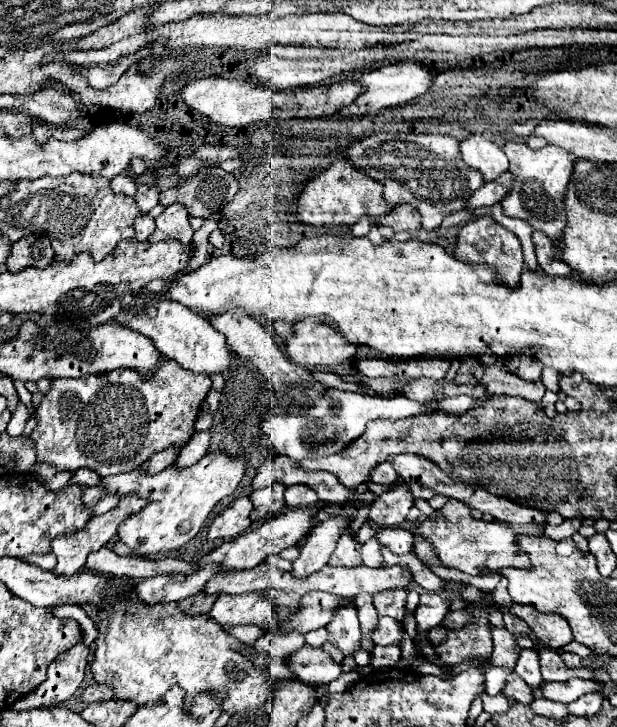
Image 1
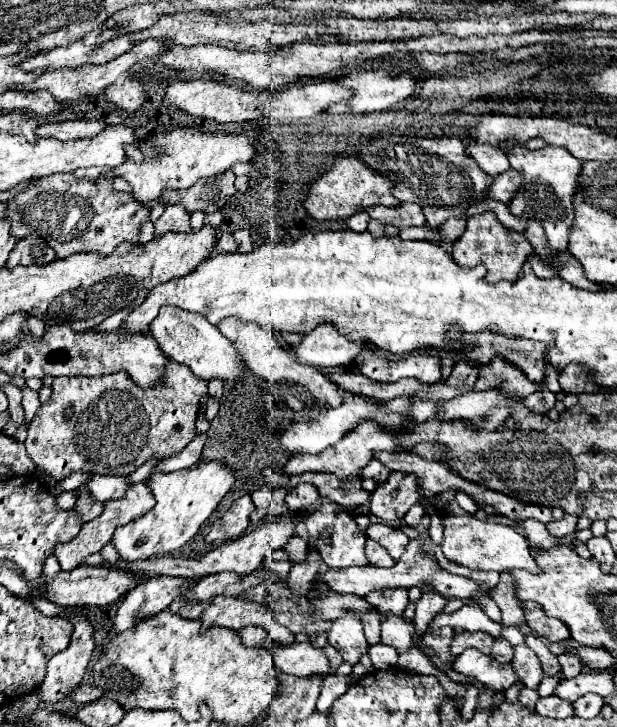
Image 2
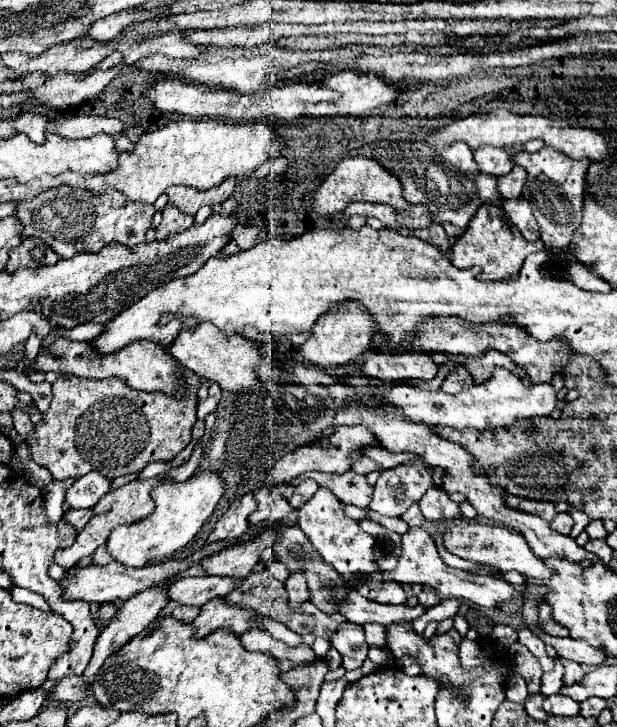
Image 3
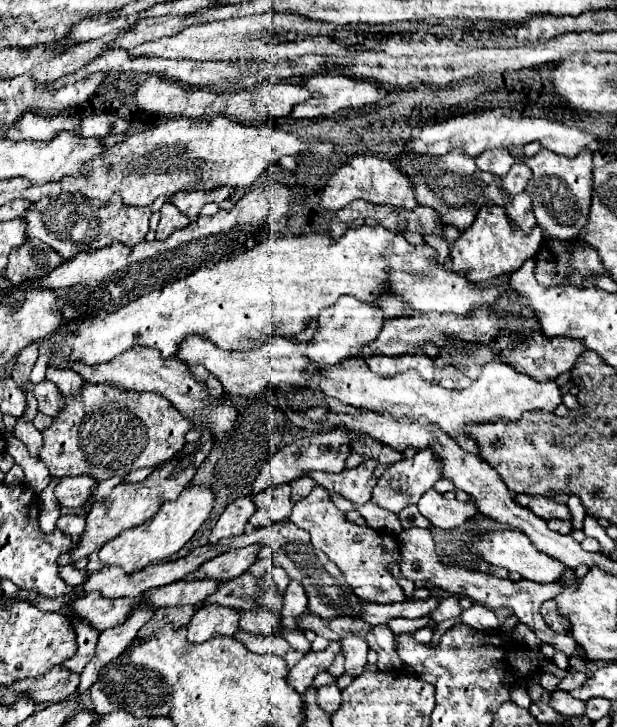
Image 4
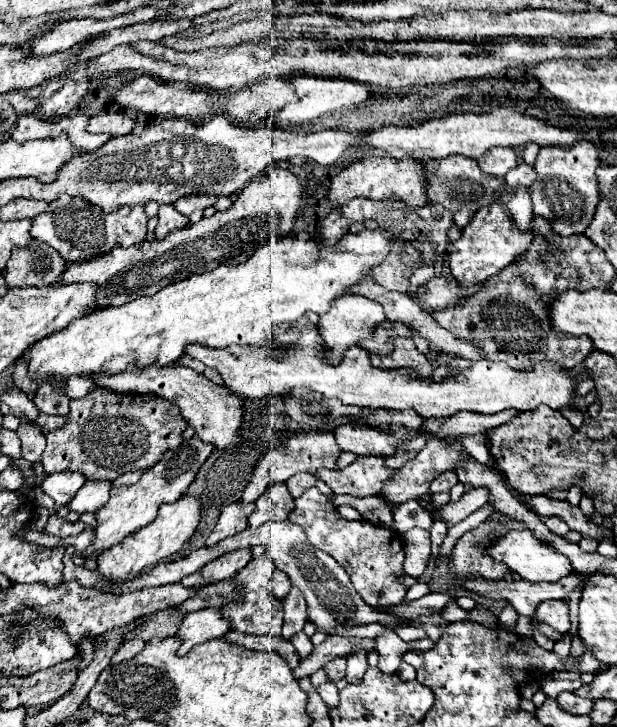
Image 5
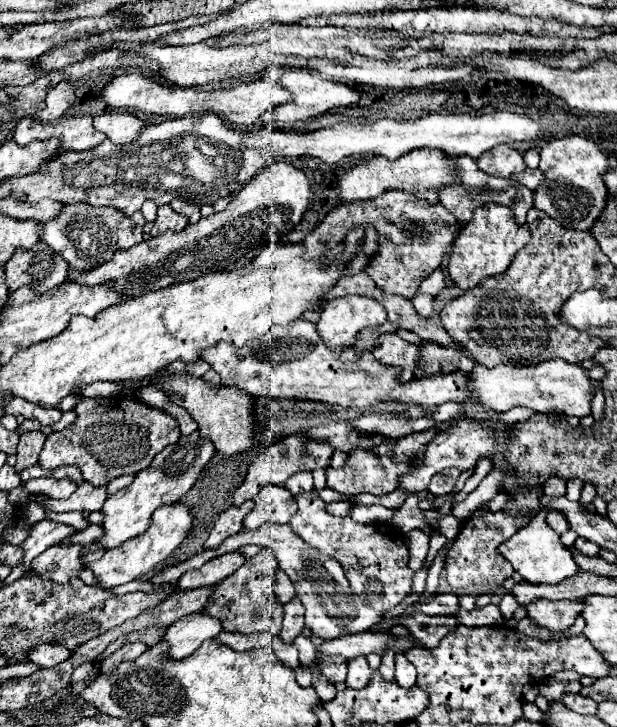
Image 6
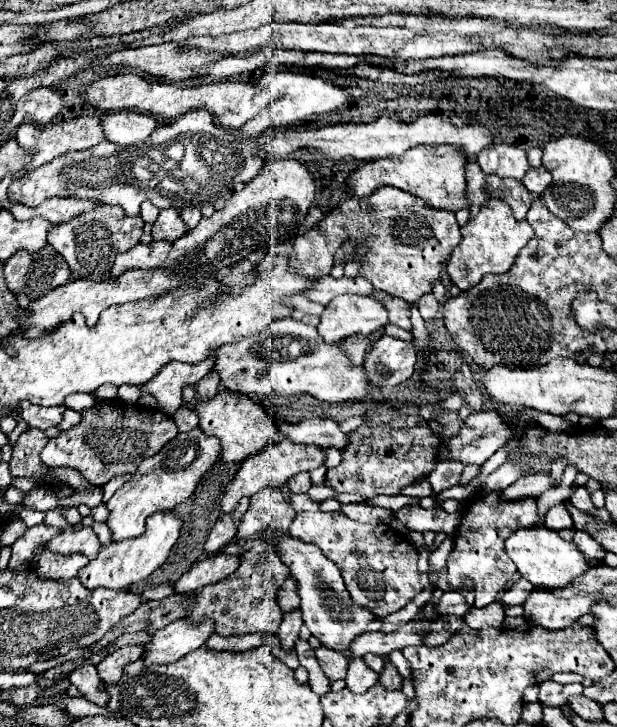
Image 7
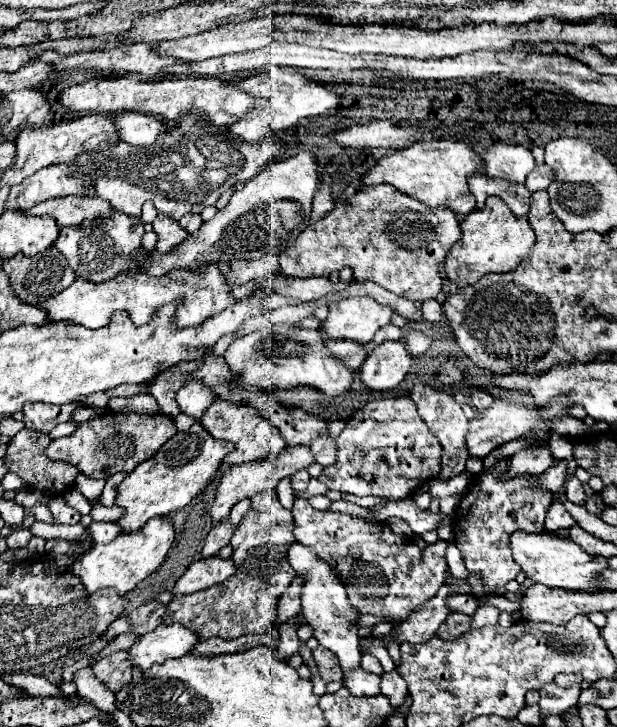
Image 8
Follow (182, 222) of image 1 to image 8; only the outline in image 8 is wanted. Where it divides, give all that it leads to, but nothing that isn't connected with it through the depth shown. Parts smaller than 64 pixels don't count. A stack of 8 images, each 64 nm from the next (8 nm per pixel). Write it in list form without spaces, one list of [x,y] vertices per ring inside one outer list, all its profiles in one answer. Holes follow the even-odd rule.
[[[158,214],[156,220],[152,222],[154,232],[158,236],[156,248],[160,252],[170,252],[174,246],[178,246],[180,242],[184,242],[188,238],[188,232],[172,218],[168,218],[166,214]]]

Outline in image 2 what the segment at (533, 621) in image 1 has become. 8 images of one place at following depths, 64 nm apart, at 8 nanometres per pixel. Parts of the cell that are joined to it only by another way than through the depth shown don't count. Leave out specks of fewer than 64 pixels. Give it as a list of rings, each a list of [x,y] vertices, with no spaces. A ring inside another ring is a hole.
[[[524,602],[520,608],[524,610],[526,622],[528,622],[528,626],[536,632],[536,636],[546,638],[548,642],[562,642],[562,640],[568,640],[568,638],[570,638],[568,626],[566,626],[562,620],[556,620],[556,618],[546,616],[546,614],[540,610],[538,604],[534,604],[534,602]]]

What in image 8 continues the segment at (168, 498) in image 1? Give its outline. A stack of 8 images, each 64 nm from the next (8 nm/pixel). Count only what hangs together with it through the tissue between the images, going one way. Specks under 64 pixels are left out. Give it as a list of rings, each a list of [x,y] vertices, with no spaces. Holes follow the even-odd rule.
[[[158,516],[148,520],[138,534],[118,534],[110,544],[94,544],[90,552],[80,556],[72,572],[80,576],[88,592],[96,592],[98,588],[114,588],[118,594],[124,596],[164,562],[174,538],[176,532],[172,522],[168,518]]]

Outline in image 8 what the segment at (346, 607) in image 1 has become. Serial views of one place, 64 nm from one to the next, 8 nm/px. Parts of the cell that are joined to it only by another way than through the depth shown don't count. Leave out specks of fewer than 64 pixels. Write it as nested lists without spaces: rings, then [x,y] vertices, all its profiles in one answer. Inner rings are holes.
[[[356,668],[356,672],[348,676],[346,688],[352,692],[352,696],[376,696],[380,694],[380,676],[366,672],[364,668]]]

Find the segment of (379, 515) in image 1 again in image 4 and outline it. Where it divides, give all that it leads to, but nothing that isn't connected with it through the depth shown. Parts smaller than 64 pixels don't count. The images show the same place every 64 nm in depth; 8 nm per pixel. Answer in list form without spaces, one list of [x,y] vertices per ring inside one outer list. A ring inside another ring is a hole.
[[[424,448],[422,452],[416,452],[412,458],[392,464],[392,466],[378,478],[378,484],[376,484],[374,494],[372,494],[372,502],[374,502],[376,506],[388,510],[388,512],[400,514],[406,506],[416,504],[416,502],[420,500],[420,496],[422,496],[426,490],[430,490],[436,480],[440,480],[440,476],[442,476],[440,462],[436,460],[436,456],[434,456],[434,452],[432,452],[430,448]]]

